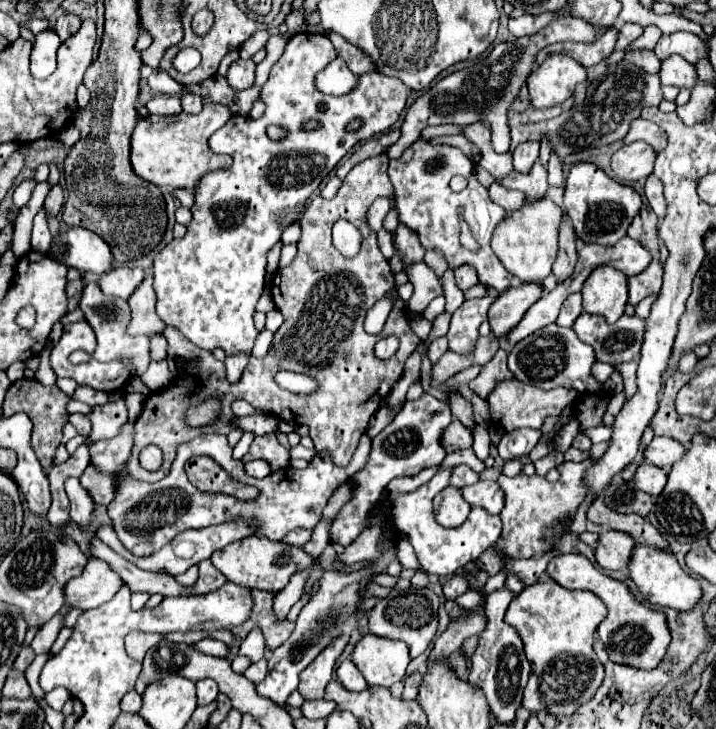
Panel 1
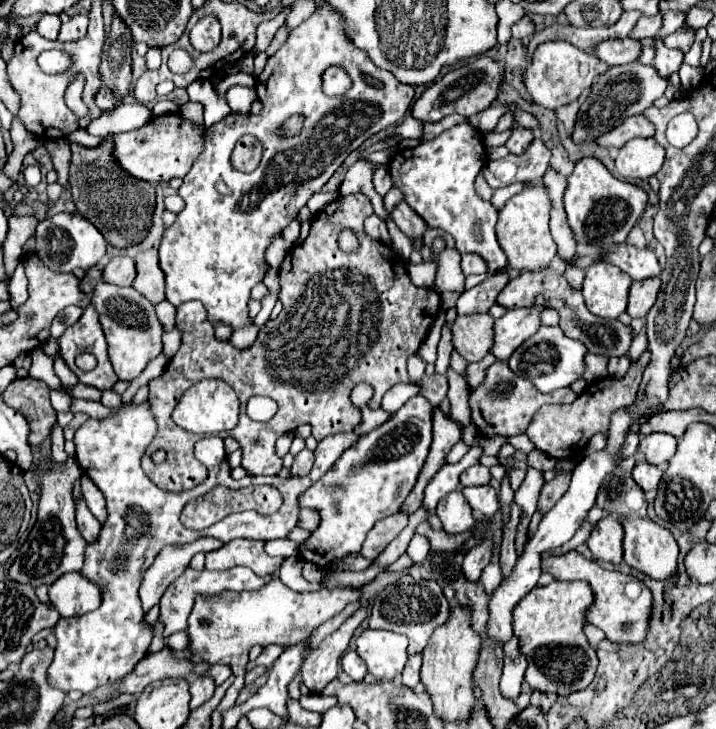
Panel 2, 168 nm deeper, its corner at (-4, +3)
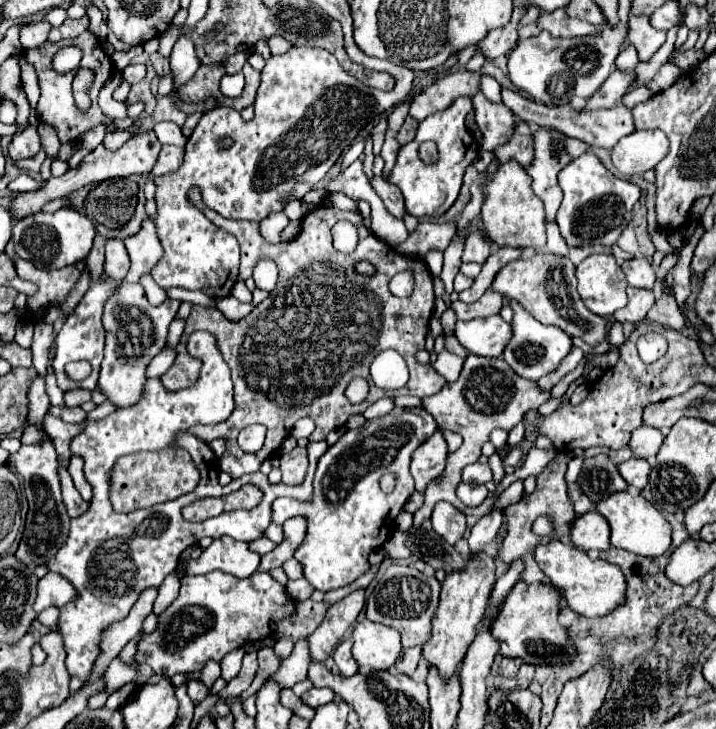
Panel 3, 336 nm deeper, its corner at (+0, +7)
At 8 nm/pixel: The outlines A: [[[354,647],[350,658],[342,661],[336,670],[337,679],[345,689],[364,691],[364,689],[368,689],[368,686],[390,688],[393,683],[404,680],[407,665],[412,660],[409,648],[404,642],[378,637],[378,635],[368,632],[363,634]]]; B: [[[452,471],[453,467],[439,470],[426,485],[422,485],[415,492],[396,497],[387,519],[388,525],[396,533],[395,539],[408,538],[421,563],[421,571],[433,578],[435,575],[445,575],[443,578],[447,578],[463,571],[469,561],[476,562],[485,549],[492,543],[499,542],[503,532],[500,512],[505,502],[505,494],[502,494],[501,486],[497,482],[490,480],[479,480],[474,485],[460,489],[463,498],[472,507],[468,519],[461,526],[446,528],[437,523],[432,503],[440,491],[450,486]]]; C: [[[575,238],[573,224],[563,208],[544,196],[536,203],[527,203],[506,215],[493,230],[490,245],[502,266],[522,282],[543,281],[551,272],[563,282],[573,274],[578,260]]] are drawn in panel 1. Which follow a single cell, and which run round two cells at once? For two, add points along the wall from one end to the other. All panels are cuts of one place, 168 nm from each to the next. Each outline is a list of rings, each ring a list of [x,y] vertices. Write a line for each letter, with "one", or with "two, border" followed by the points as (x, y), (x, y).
A: two, border (349, 658), (360, 671), (368, 685)
B: two, border (472, 508), (480, 506), (490, 514), (499, 514)
C: two, border (563, 213), (557, 225), (557, 250), (551, 266), (552, 271)

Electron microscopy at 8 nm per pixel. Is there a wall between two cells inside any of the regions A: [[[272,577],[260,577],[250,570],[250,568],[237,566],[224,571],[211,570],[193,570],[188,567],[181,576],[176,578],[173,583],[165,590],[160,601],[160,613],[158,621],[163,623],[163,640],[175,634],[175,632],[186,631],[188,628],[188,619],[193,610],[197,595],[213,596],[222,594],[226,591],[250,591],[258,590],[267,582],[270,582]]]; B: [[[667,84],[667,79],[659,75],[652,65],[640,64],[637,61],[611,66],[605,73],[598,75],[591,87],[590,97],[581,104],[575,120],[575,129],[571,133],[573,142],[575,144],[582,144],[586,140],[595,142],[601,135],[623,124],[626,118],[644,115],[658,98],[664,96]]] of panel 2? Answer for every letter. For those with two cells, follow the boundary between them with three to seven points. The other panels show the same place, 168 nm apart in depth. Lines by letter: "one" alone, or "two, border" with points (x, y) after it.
A: one
B: one

